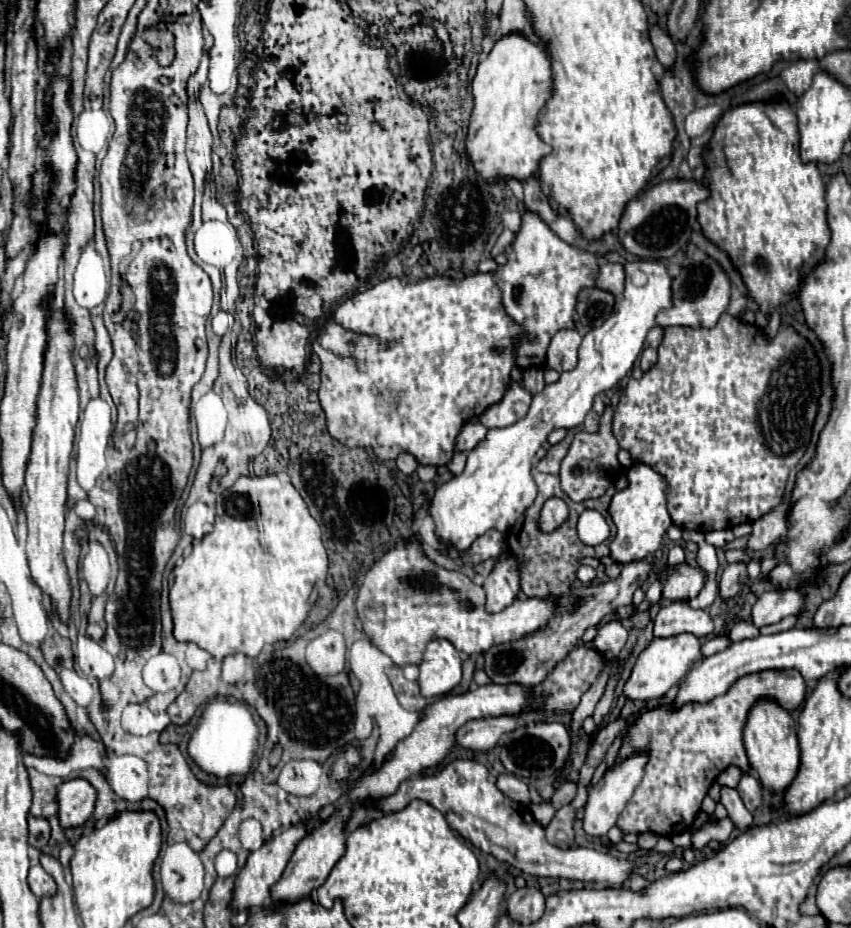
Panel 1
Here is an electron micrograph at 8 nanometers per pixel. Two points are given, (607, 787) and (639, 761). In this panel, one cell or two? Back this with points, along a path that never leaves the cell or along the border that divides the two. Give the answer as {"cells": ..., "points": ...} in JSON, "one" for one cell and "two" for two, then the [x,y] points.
{"cells":"one","points":[[623,775]]}

